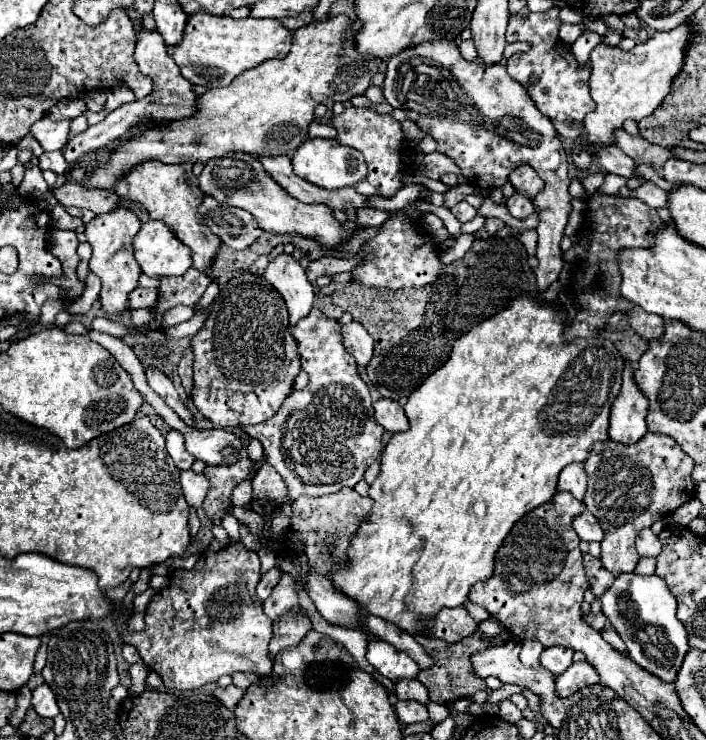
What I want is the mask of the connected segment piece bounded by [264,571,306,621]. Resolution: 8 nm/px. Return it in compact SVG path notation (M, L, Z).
M280 571L280 581L272 589L270 597L264 601L264 613L276 621L276 617L284 617L284 613L304 613L306 611L298 603L298 591L296 591L296 579L288 573Z

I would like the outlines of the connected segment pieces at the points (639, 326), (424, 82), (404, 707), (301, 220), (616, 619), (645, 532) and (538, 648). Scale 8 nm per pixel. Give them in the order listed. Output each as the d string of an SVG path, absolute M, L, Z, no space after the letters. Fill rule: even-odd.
M634 305L634 307L630 309L630 313L626 313L626 317L628 317L630 327L632 327L642 339L650 341L650 337L652 337L652 339L658 339L658 337L662 335L662 323L664 323L664 319L660 319L660 317L652 315L652 313L644 313L644 309L640 309L638 305Z
M448 39L420 43L390 57L382 89L392 107L404 109L408 119L438 141L436 151L448 155L462 169L470 185L480 189L502 187L520 163L528 163L536 169L546 187L532 200L535 211L540 213L540 223L536 227L536 257L540 265L534 273L540 291L556 281L564 265L560 241L572 211L572 195L568 193L568 153L552 121L532 105L528 89L508 77L500 63L486 67L480 59L466 61L460 57L458 45Z
M398 701L396 703L396 713L400 723L418 723L418 721L428 721L428 709L426 705L420 705L418 701Z
M232 153L232 157L208 161L198 179L202 193L216 197L220 203L246 209L254 215L260 229L268 233L298 233L304 237L312 237L326 247L334 247L350 239L350 233L342 229L342 225L332 217L332 211L326 205L306 205L296 201L272 177L268 177L258 159L248 157L248 153Z
M620 573L612 587L604 591L600 603L604 617L626 643L628 657L662 681L672 683L690 647L686 629L676 617L676 599L672 597L666 581L658 575Z
M642 529L636 537L636 551L640 557L658 557L662 551L658 535L654 535L652 529Z
M522 641L522 651L520 651L520 661L526 667L540 667L540 653L544 647L538 641Z

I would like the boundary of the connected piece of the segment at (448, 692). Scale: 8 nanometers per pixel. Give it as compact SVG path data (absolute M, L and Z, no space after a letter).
M412 635L416 637L416 641L426 649L428 655L432 655L434 659L434 665L428 667L428 669L420 669L418 673L418 681L426 685L428 693L430 693L430 701L436 701L436 703L452 703L452 701L458 701L462 697L470 697L474 695L476 691L480 689L486 689L486 683L484 679L476 677L472 665L470 665L470 655L488 647L490 643L480 639L480 637L464 637L464 641L458 641L458 643L446 643L446 641L440 641L440 639L434 639L434 637L428 637L428 635Z

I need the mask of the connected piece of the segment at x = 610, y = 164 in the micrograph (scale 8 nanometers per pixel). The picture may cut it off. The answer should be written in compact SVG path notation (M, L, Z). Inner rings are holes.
M616 145L600 147L598 153L594 153L594 155L606 173L614 173L614 175L622 175L622 177L634 177L636 175L634 173L636 163L632 161L632 157L622 153Z

